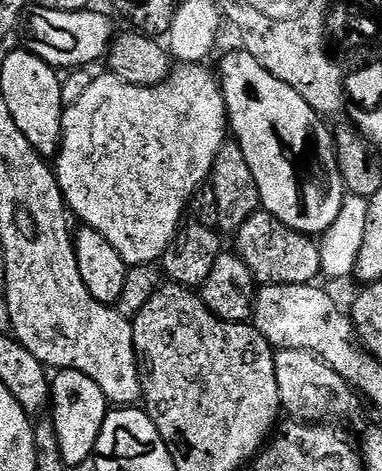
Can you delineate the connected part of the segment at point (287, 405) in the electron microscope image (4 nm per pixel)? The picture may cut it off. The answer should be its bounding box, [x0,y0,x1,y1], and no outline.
[274,349,353,422]

